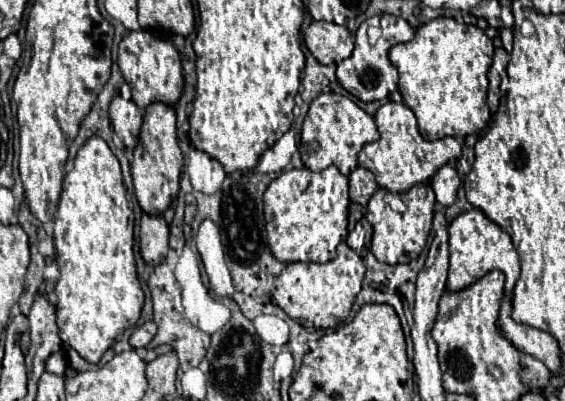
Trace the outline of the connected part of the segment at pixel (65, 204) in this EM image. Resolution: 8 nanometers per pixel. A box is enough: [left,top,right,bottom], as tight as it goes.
[54,135,144,363]

